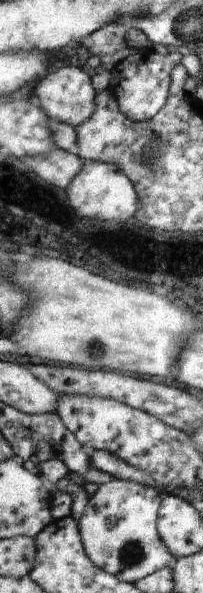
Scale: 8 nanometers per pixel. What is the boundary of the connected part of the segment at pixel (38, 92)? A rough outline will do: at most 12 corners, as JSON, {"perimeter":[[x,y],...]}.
{"perimeter":[[74,64],[37,82],[38,106],[77,127],[92,118],[98,92]]}

